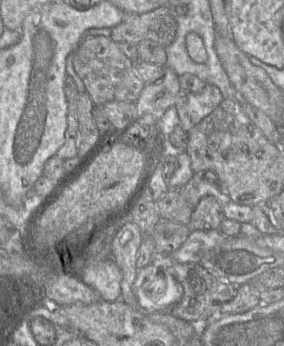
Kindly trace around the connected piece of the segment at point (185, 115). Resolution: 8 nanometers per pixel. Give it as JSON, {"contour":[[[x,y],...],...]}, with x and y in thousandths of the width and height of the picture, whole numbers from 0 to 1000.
{"contour":[[[725,243],[704,269],[641,266],[620,292],[620,315],[637,367],[665,382],[715,341],[754,321],[785,292],[768,251]]]}

